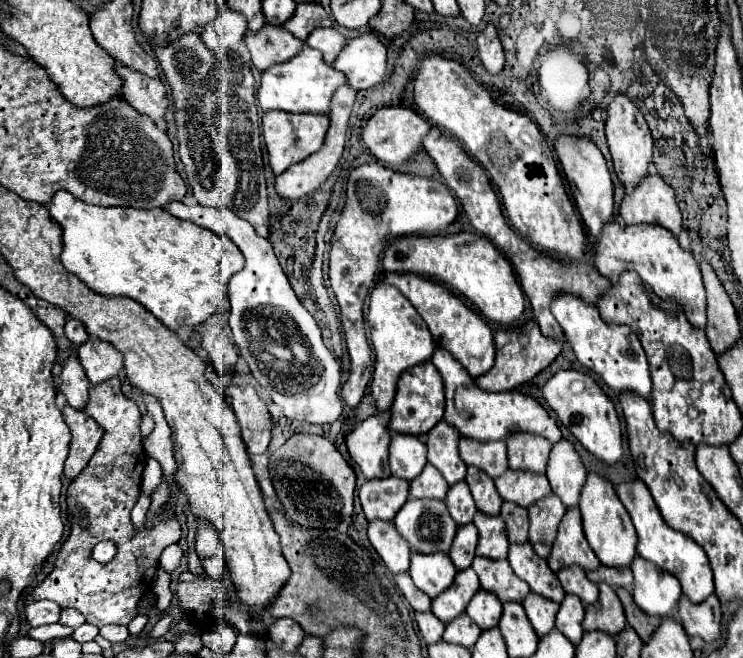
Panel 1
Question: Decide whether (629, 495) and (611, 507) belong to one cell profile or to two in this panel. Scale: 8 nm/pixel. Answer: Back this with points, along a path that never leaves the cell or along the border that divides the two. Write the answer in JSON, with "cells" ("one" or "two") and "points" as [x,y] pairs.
{"cells":"two","points":[[615,486],[616,493],[624,507],[628,510],[637,531],[637,554]]}

